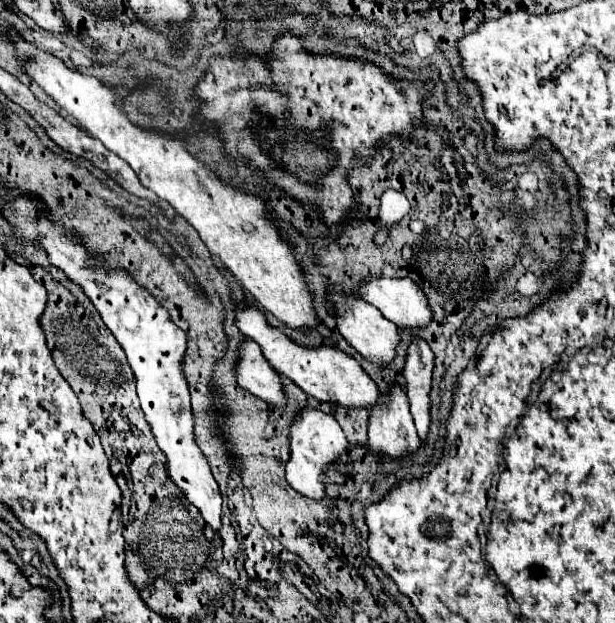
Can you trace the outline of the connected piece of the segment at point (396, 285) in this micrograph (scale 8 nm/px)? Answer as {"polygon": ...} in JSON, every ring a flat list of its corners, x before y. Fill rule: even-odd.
{"polygon":[[366,277,358,283,358,295,380,309,380,313,398,327,414,331,432,321,424,293,410,279]]}

